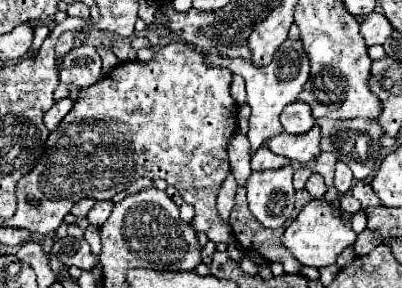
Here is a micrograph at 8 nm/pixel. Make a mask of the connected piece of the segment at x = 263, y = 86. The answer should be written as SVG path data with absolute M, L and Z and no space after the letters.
M286 40L276 50L272 62L268 66L262 66L262 68L256 68L252 62L242 58L224 58L217 55L216 52L206 53L205 56L208 66L232 68L232 72L240 74L246 80L246 92L248 92L246 102L252 108L252 114L250 114L250 120L248 120L250 122L248 140L250 140L250 146L252 146L250 154L254 154L268 138L282 132L278 116L290 102L294 102L298 98L298 94L302 92L302 88L304 88L304 84L310 76L310 62L308 62L308 56L304 54L302 42L300 40Z

